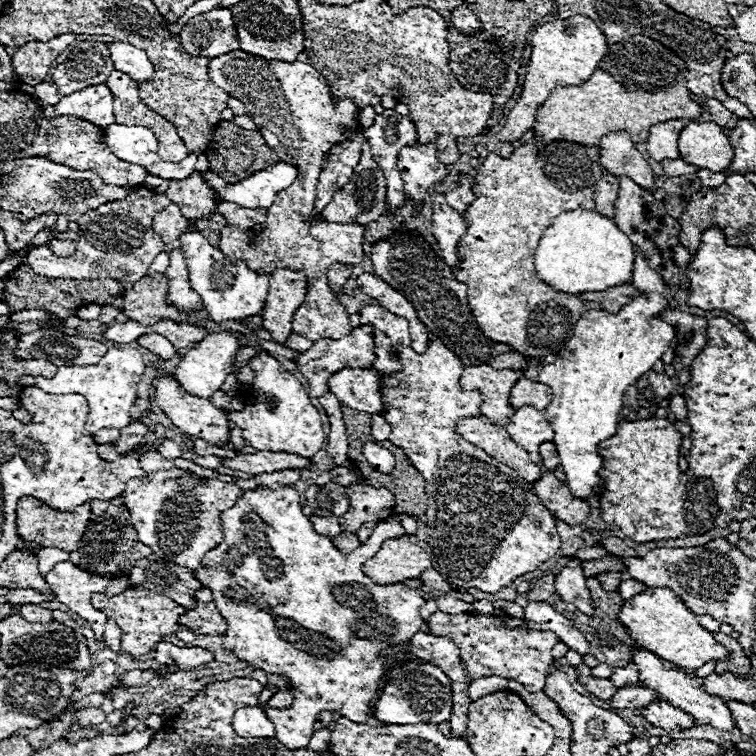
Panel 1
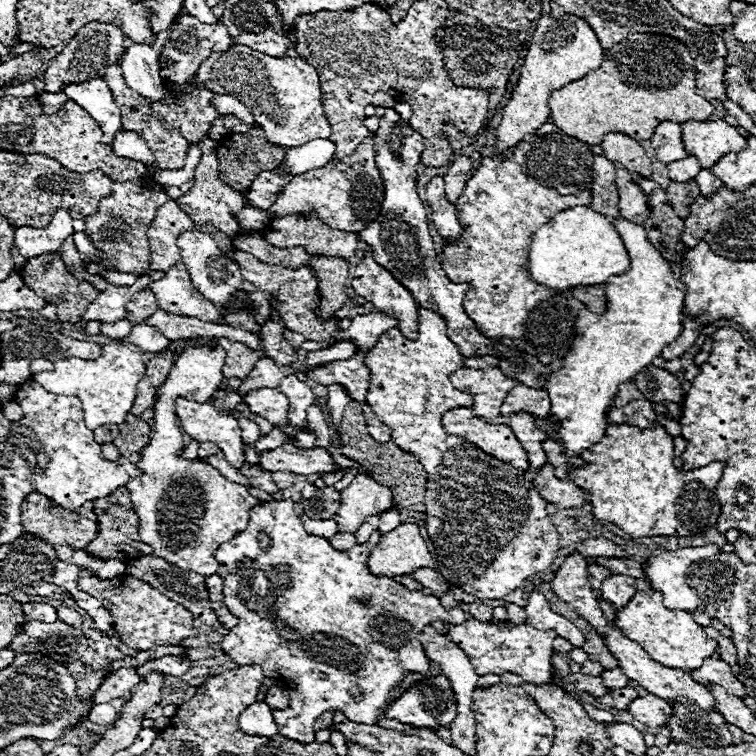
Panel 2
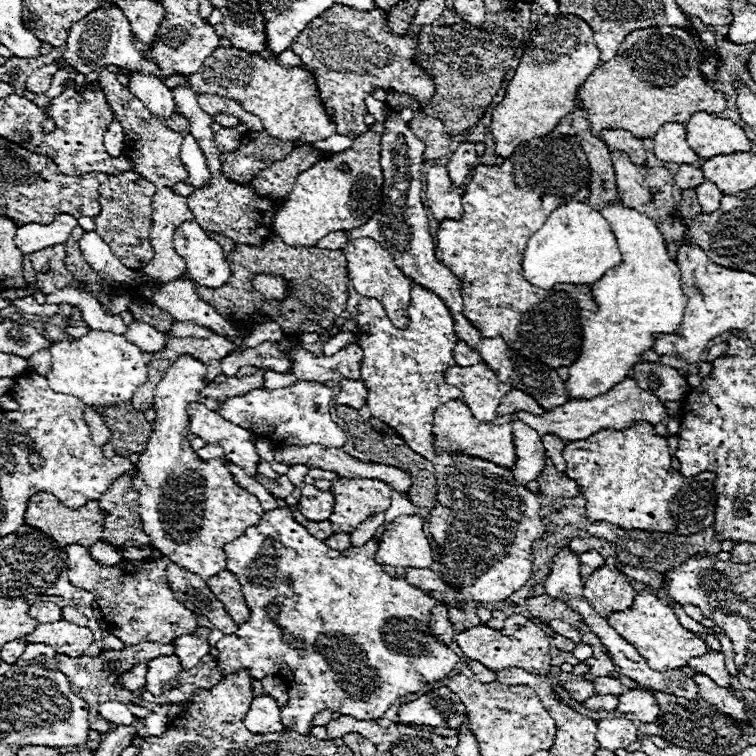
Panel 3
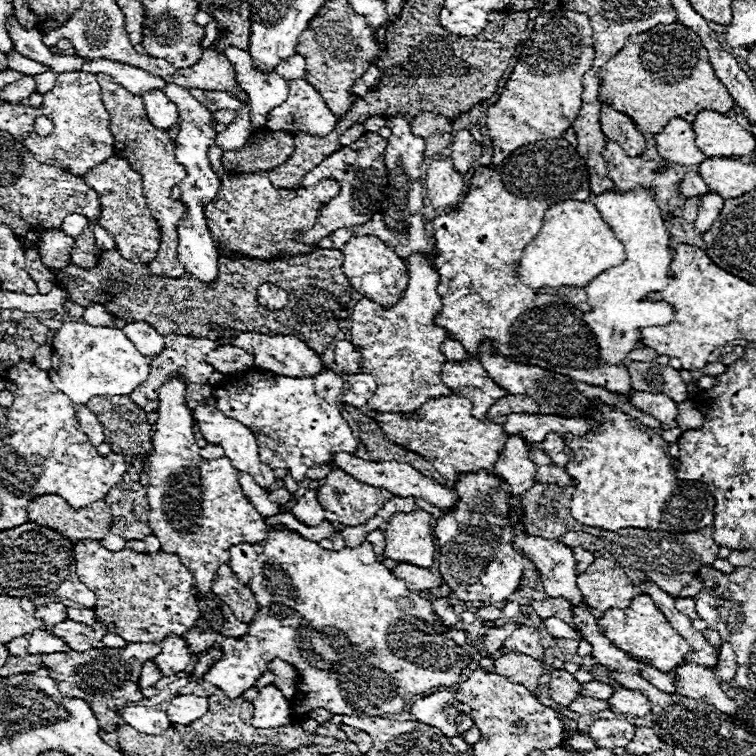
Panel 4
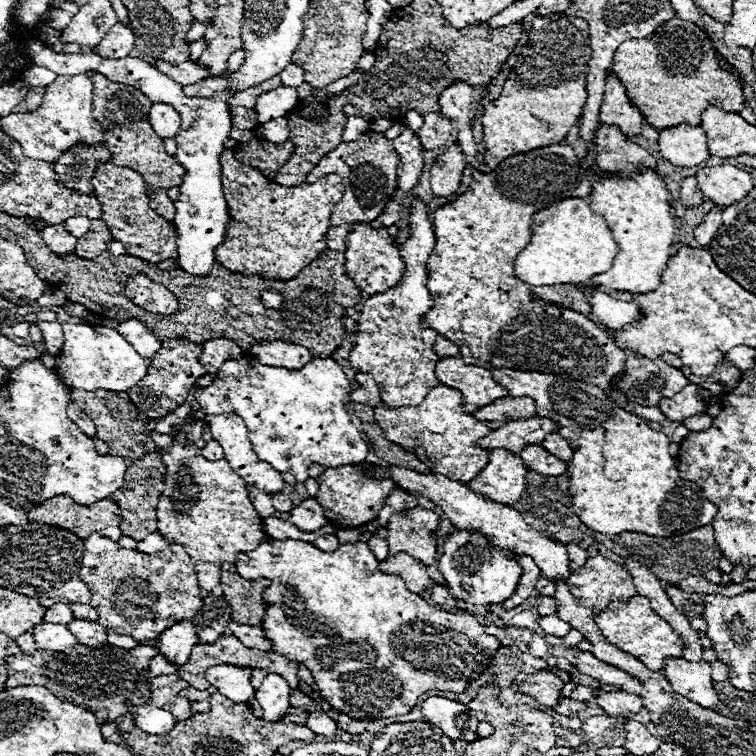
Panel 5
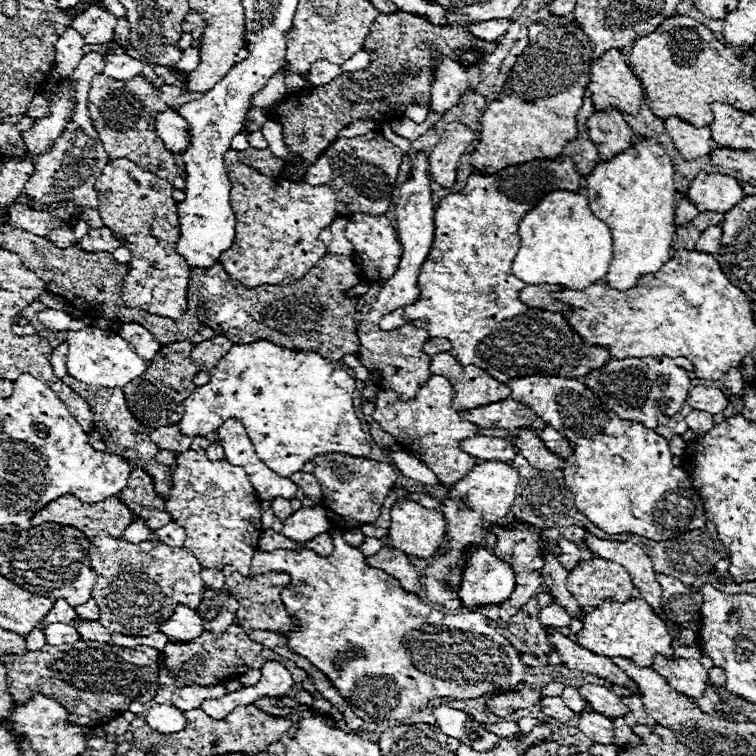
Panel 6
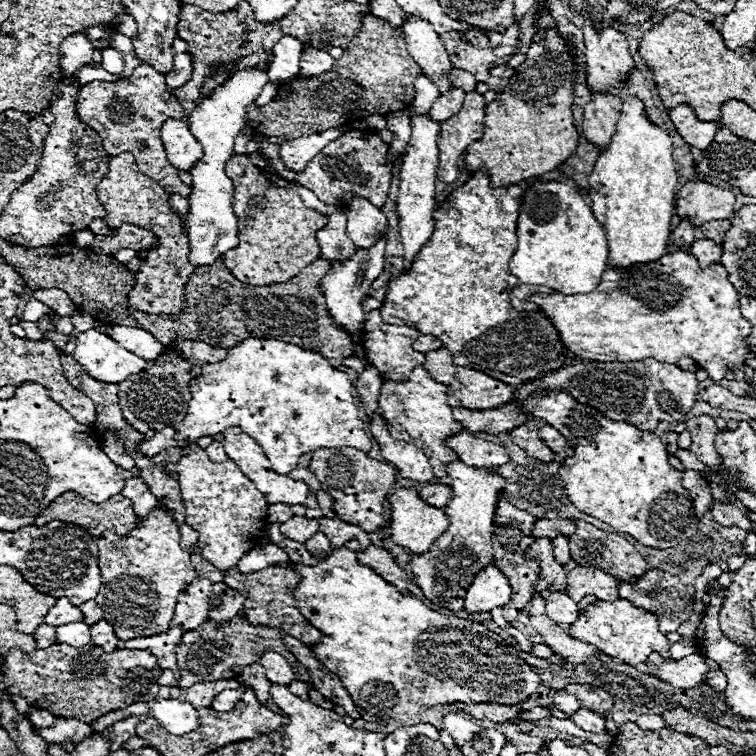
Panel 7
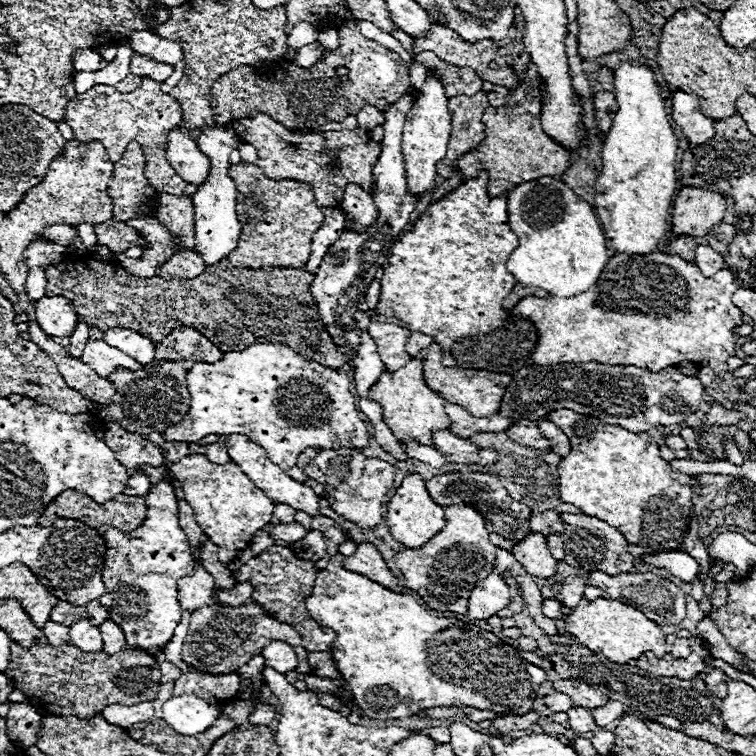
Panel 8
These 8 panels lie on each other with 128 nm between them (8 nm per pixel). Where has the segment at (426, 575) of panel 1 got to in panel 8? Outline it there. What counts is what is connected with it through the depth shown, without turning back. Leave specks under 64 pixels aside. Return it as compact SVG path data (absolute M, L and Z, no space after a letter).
M358 544L356 552L346 558L344 568L356 570L356 572L380 582L382 586L386 586L390 590L398 590L400 580L390 572L390 568L386 566L382 554L376 550L374 544Z

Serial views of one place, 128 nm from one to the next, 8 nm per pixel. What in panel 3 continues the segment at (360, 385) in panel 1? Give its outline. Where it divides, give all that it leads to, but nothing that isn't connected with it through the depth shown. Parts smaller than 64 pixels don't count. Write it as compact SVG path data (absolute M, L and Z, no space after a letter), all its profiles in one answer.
M280 340L284 350L294 350L292 374L298 380L316 380L316 382L330 382L340 378L360 378L360 360L362 348L358 344L350 344L336 352L334 356L312 356L310 352L302 350L300 344L290 344L288 340Z

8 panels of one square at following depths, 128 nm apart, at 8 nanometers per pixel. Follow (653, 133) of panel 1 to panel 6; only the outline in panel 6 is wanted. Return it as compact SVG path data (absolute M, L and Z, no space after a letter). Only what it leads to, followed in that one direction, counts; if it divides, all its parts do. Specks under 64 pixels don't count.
M668 118L664 122L664 128L684 160L704 158L714 150L710 126L696 128L688 122L682 122L680 118Z

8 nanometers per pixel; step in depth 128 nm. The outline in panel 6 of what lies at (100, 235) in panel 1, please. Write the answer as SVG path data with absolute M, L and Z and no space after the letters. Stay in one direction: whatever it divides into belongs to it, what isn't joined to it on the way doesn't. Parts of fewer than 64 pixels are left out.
M126 158L110 160L102 170L100 178L96 180L94 188L100 198L98 210L104 226L108 226L116 234L116 238L122 238L122 246L126 246L134 258L144 258L150 262L152 268L172 276L170 288L162 288L160 292L140 292L138 298L142 298L144 302L136 302L136 292L122 292L124 302L130 308L148 310L150 314L168 316L172 320L180 318L186 310L186 286L190 266L176 252L180 224L176 214L176 202L172 200L174 188L166 180L138 168L136 164L132 164L132 160Z

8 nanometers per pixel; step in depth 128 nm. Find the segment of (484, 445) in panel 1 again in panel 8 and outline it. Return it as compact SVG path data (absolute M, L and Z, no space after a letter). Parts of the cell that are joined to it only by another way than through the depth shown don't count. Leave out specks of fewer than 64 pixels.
M412 358L412 362L408 362L404 368L396 372L386 370L380 376L380 380L372 386L370 398L382 406L384 422L390 426L398 440L416 440L424 446L434 446L432 442L434 430L450 428L450 420L444 412L444 398L440 398L438 392L430 390L428 384L424 382L422 362L418 358Z

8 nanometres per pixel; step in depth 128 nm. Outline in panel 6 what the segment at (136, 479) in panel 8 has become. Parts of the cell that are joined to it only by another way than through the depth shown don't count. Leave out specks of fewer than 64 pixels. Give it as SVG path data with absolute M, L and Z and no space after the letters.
M140 520L140 522L134 522L128 526L128 530L122 534L122 538L126 542L132 542L132 544L140 544L144 540L148 540L148 528L146 528L146 522Z

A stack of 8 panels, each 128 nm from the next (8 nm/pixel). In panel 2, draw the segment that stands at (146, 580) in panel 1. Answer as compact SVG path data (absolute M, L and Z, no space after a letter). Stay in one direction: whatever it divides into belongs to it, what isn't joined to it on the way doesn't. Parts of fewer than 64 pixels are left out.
M148 554L148 556L142 556L138 560L132 560L128 566L126 566L126 574L134 576L134 578L140 578L152 586L156 586L156 590L160 590L160 594L172 598L174 602L180 602L186 610L192 610L192 616L208 626L214 626L214 628L224 628L224 624L220 624L216 620L216 614L214 610L210 608L210 602L208 602L208 590L206 590L206 582L204 582L204 576L196 574L196 572L190 572L190 570L180 570L178 566L172 566L170 562L166 562L164 558L158 558L154 554Z

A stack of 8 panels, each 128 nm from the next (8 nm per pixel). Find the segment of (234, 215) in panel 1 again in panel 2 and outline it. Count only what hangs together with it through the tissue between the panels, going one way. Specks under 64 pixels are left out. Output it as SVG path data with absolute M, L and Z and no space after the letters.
M244 206L240 214L236 214L236 222L240 222L240 234L250 234L252 230L262 230L268 224L268 210L260 210L256 206Z

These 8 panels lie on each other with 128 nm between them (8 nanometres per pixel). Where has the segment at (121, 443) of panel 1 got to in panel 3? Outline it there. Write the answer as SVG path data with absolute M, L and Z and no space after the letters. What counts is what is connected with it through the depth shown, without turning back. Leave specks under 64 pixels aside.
M122 404L100 412L100 416L112 432L108 444L116 450L116 454L130 456L144 452L152 434L152 426L146 422L144 412L134 410L130 404Z

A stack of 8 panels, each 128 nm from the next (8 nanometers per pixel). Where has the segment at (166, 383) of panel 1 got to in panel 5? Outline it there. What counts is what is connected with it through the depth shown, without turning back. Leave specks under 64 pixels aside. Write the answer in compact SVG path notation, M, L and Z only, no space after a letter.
M220 414L220 416L212 416L212 418L206 418L206 426L212 434L212 438L224 448L224 454L226 454L226 460L228 464L232 466L232 470L236 470L248 484L254 484L258 490L266 492L266 494L276 494L276 492L282 492L284 488L284 480L282 480L282 474L278 470L274 470L272 466L268 466L268 462L262 462L254 450L252 450L252 442L248 440L248 428L246 424L242 422L242 418L238 418L236 414Z

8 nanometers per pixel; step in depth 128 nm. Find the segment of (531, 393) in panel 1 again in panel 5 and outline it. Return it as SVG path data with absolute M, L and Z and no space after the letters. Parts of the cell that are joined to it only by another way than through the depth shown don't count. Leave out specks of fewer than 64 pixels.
M504 396L480 410L476 410L472 416L476 416L480 422L484 420L520 420L520 418L532 418L536 416L536 404L532 398L512 398Z

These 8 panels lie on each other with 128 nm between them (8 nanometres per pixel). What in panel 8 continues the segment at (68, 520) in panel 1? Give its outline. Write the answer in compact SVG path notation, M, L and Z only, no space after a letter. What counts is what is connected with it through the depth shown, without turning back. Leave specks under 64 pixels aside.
M64 490L60 496L56 496L46 510L42 512L42 516L38 518L38 524L48 528L52 526L52 522L56 518L72 518L72 520L80 520L86 526L98 530L100 534L104 534L108 528L118 528L122 532L132 532L136 530L146 516L146 502L140 496L126 496L126 494L118 494L118 498L112 498L112 502L104 502L104 504L96 504L92 498L76 492L76 490Z

